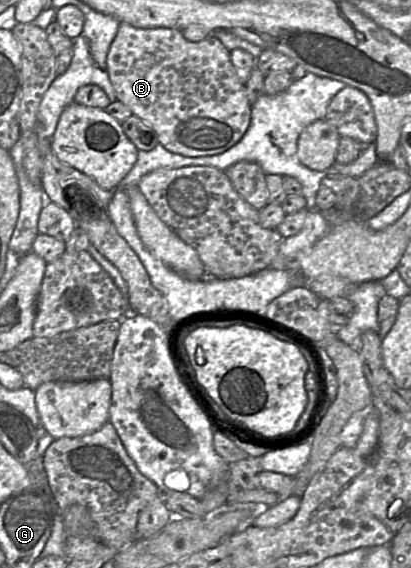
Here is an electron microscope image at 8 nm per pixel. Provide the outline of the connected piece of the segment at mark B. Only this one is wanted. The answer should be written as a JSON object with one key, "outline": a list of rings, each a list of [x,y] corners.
{"outline":[[[120,22],[108,50],[106,64],[117,99],[152,127],[159,143],[172,153],[186,157],[223,153],[242,139],[250,125],[252,105],[247,97],[246,85],[235,72],[230,51],[215,35],[191,42],[175,28],[137,28]]]}

